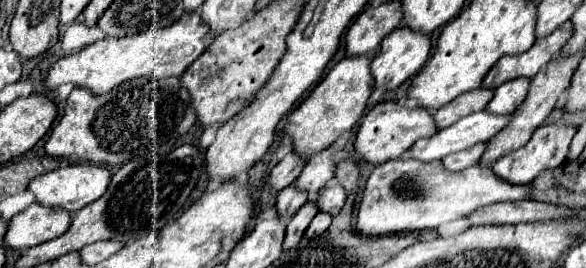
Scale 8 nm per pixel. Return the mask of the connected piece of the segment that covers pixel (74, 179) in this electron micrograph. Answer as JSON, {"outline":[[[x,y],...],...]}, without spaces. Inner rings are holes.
{"outline":[[[70,164],[70,166],[60,166],[56,170],[52,170],[50,174],[36,176],[34,180],[30,180],[28,190],[36,196],[36,202],[42,206],[58,206],[68,212],[76,212],[76,210],[88,206],[90,202],[98,200],[106,192],[108,182],[110,182],[110,172],[102,166]]]}

